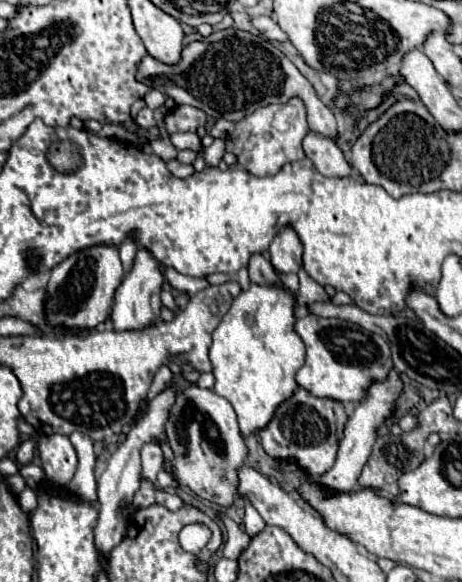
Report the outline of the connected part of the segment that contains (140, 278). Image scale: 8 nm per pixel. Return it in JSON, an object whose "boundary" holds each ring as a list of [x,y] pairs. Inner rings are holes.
{"boundary":[[[139,248],[137,256],[133,260],[133,268],[125,274],[121,286],[115,292],[115,304],[113,304],[113,312],[111,312],[111,320],[115,330],[141,330],[145,326],[149,326],[161,308],[161,288],[163,288],[165,276],[161,272],[159,262],[153,258],[153,254],[149,254],[149,250]]]}

